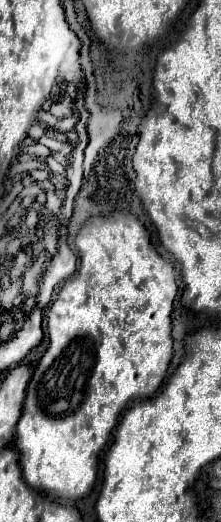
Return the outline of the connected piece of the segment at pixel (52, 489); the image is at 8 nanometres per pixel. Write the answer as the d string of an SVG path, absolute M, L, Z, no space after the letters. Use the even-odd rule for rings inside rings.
M113 213L113 215L99 215L99 217L89 217L77 237L75 237L75 247L77 247L77 257L79 257L79 283L65 283L53 301L53 305L47 311L47 329L49 329L49 349L43 353L39 365L35 367L33 379L27 387L27 399L23 407L23 415L17 423L17 447L21 451L21 467L23 467L23 477L25 481L43 493L53 493L63 499L79 499L85 497L97 479L97 469L99 469L99 455L105 451L109 445L111 433L117 427L121 415L125 409L129 409L135 401L145 401L147 397L153 397L153 393L159 389L167 365L173 357L173 341L171 341L171 309L173 301L177 295L177 283L175 283L175 271L173 265L163 259L155 247L151 245L151 237L143 223L129 213Z

